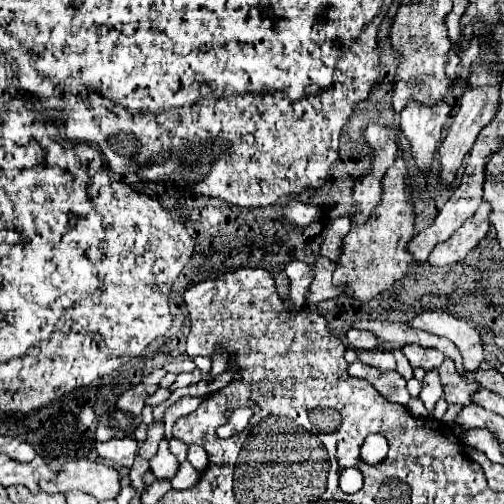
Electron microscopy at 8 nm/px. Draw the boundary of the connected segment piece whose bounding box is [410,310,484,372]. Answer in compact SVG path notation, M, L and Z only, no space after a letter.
M434 310L434 312L418 314L410 324L420 330L452 340L458 346L464 358L464 364L468 366L470 372L476 372L476 368L484 362L484 344L482 344L480 332L468 322L454 318L452 314Z

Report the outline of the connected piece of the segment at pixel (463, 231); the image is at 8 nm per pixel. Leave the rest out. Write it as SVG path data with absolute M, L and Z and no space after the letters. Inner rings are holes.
M482 202L476 214L468 218L446 242L434 246L428 262L432 266L446 266L464 260L464 256L480 244L490 228L490 204Z

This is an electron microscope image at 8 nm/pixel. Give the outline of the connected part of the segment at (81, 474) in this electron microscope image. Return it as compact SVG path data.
M74 460L68 462L56 476L54 483L58 492L82 490L92 494L96 500L116 498L120 492L120 476L116 468L92 460Z

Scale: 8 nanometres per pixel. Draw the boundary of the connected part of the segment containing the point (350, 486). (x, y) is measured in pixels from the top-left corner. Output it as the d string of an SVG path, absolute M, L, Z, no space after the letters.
M346 468L340 474L340 490L350 494L350 492L358 492L364 484L364 476L358 468Z

